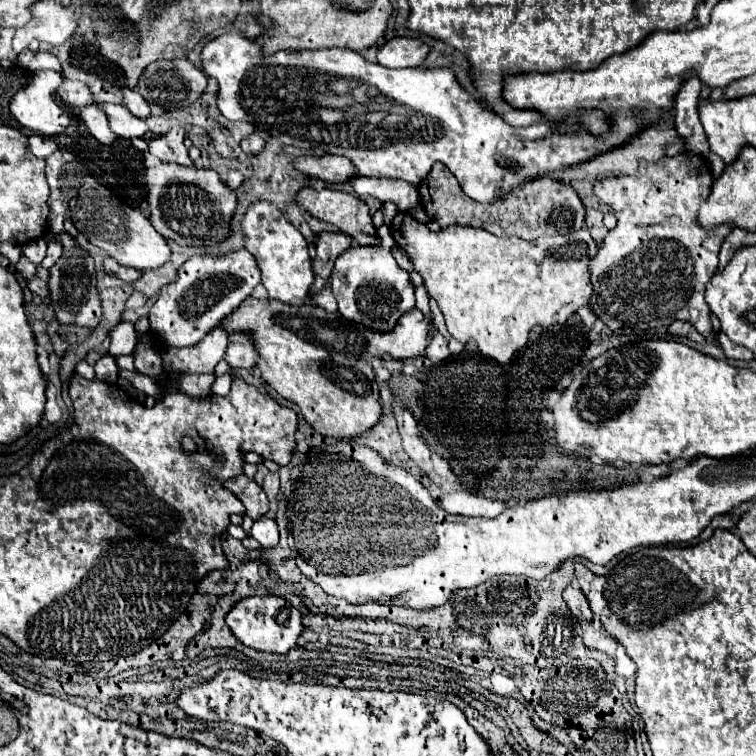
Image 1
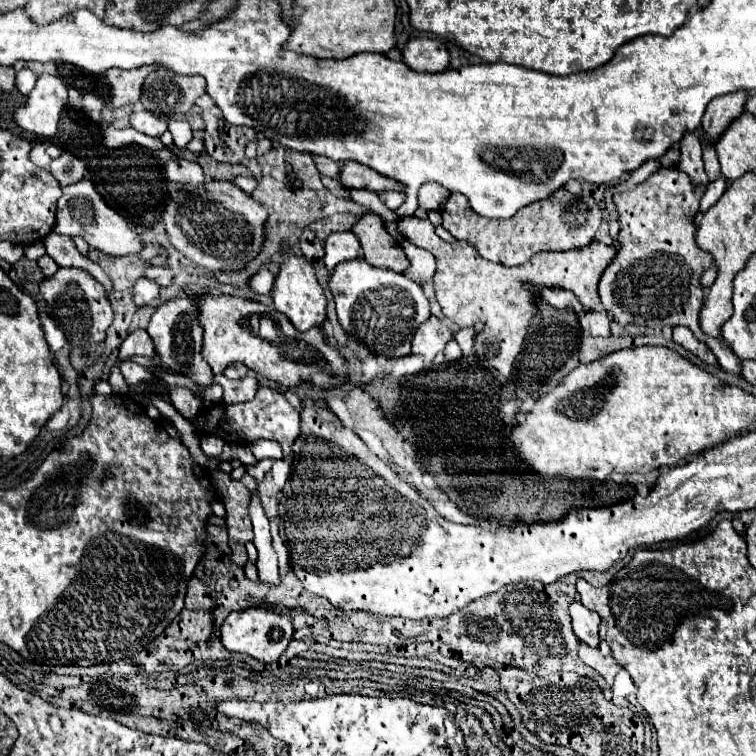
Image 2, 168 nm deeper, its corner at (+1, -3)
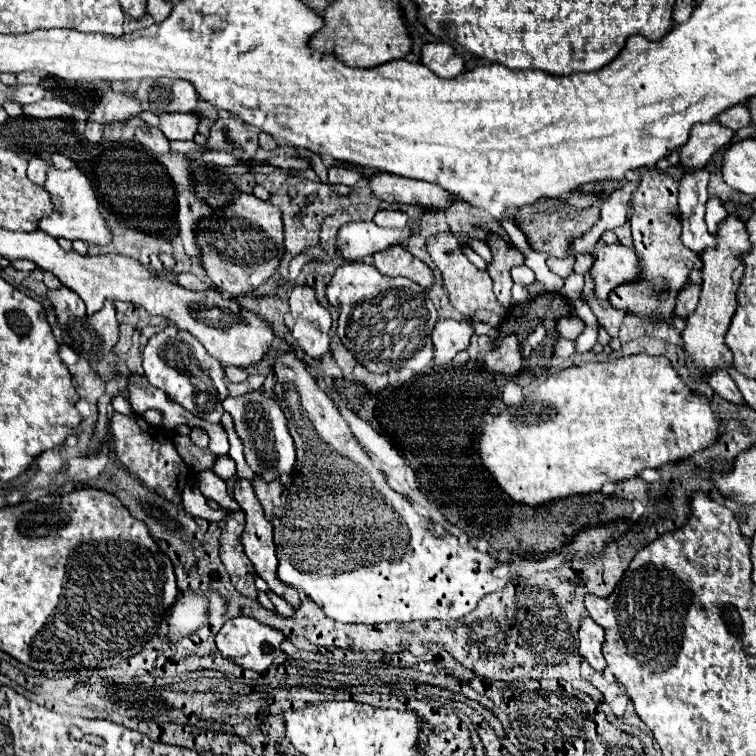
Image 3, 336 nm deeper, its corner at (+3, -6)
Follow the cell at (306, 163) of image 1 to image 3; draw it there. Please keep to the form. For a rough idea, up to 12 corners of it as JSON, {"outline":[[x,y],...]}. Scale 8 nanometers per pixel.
{"outline":[[386,172],[370,176],[384,202],[444,210],[456,198],[438,184]]}

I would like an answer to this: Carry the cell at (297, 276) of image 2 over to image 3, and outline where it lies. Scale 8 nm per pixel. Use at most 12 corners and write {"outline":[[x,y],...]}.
{"outline":[[294,286],[292,336],[310,358],[330,352],[330,312]]}

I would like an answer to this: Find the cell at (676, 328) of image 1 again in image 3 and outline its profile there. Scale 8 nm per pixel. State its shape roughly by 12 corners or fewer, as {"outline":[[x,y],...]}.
{"outline":[[726,370],[712,372],[706,382],[716,394],[744,406],[738,386]]}

